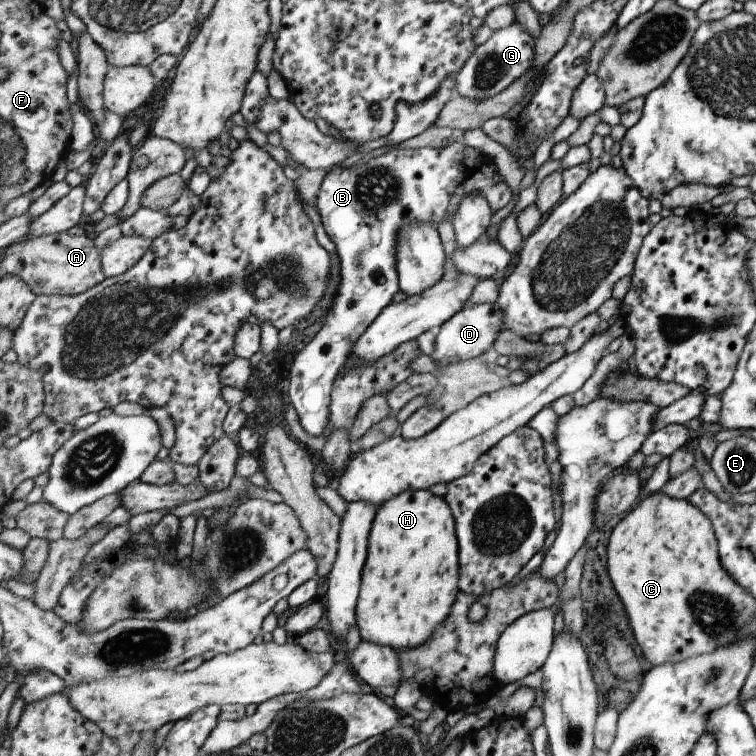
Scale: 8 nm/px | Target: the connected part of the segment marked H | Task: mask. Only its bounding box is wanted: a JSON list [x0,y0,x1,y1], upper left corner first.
[356,489,460,651]

